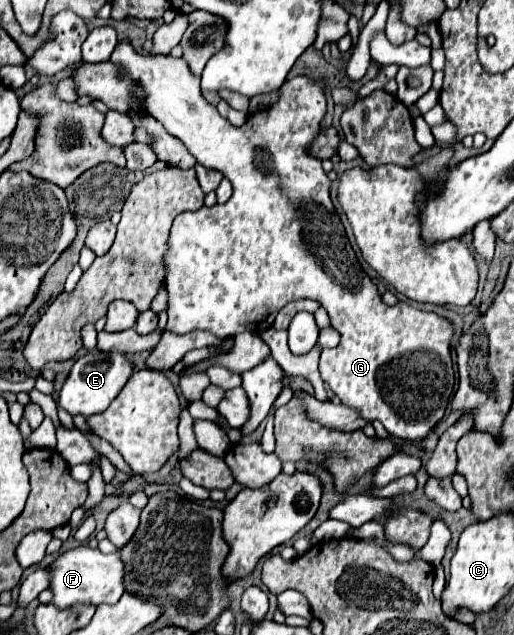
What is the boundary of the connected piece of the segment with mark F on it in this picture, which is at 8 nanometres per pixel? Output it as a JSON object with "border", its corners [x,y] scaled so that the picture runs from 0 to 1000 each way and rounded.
{"border":[[[173,858],[138,865],[123,871],[99,893],[99,931],[103,931],[103,950],[115,959],[130,959],[142,950],[181,950],[181,953],[220,953],[235,943],[243,921],[243,890],[235,890],[232,871],[200,874],[193,865],[177,865]]]}

